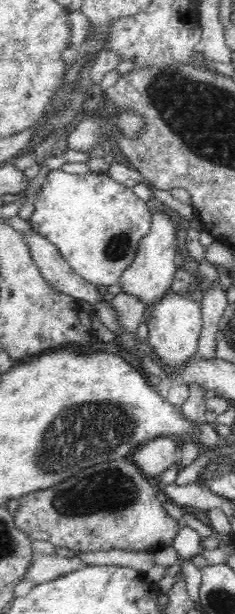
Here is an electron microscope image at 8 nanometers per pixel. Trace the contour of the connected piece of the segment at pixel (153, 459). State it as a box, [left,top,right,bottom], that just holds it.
[132,436,180,481]

